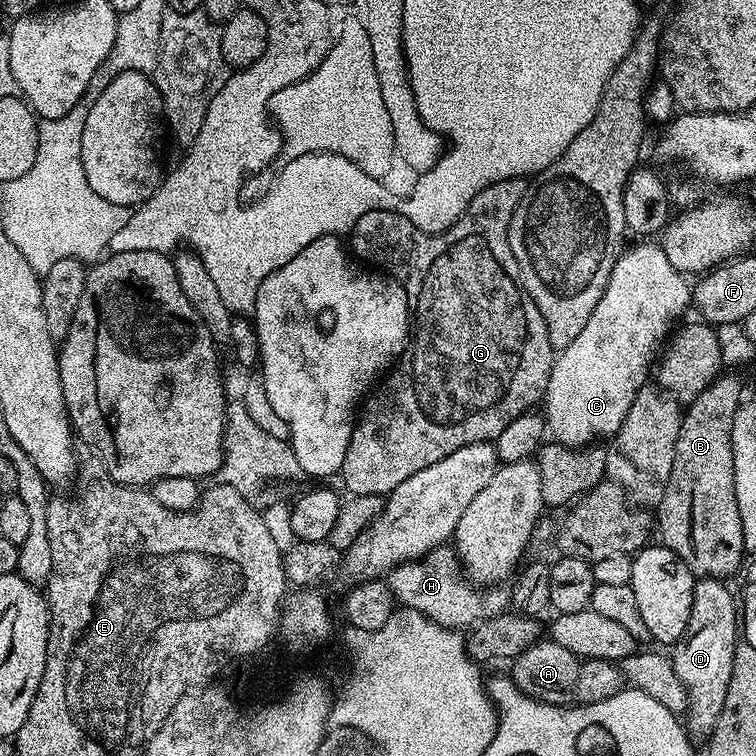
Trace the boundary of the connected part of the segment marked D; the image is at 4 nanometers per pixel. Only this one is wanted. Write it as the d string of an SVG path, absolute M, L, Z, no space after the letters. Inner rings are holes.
M720 578L697 579L688 629L670 652L674 670L690 697L687 727L703 738L708 738L716 729L716 717L722 714L738 643L738 600L724 584L727 583Z

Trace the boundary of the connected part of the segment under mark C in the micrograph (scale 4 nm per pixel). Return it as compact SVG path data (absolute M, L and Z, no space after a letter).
M656 242L636 243L640 244L633 248L625 247L621 251L610 274L610 282L602 294L602 302L594 306L594 314L590 314L590 322L586 322L582 334L578 334L570 346L559 349L552 361L552 373L548 390L544 393L542 412L551 435L553 432L556 435L553 437L559 443L570 448L583 448L593 442L603 441L603 436L611 438L616 435L634 398L649 383L648 371L651 368L653 371L658 353L673 331L672 323L693 303L692 288L684 281L687 280L685 273L679 272L670 258L666 258L663 247Z

